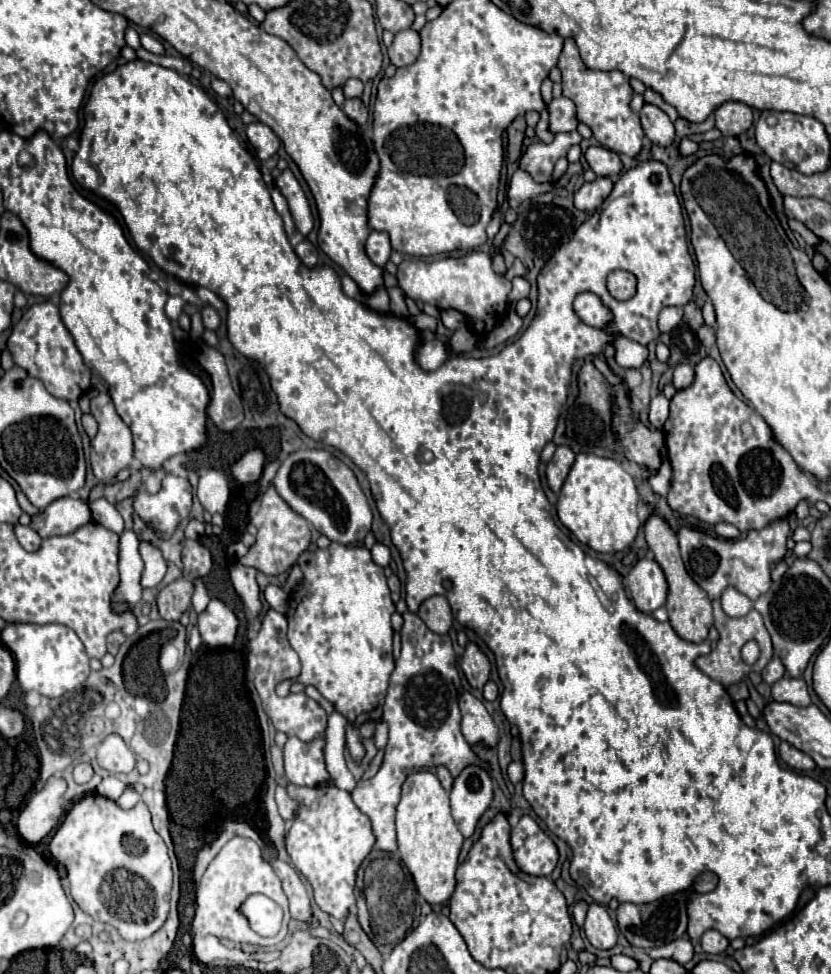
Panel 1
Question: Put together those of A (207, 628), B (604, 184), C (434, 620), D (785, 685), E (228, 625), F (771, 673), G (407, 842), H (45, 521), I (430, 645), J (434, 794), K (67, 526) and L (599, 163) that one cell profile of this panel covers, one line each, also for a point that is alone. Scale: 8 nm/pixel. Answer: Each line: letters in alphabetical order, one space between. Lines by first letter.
A E
B
C
D
F
G J
H K
I
L

